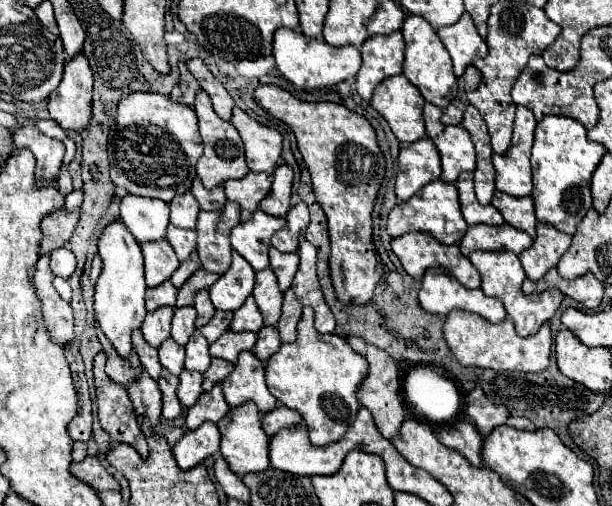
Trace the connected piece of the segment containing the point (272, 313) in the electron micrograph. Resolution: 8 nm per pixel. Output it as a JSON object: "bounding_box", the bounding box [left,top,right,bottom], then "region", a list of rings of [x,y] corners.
{"bounding_box":[252,267,282,325],"region":[[[270,267],[256,273],[252,295],[256,299],[258,309],[262,311],[264,325],[276,325],[276,321],[280,319],[280,309],[282,309],[282,291],[278,289],[276,275],[272,273]]]}

